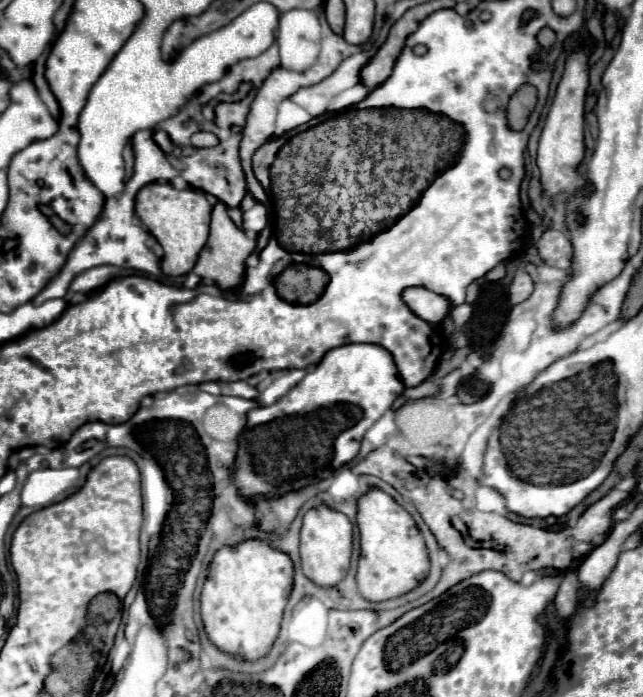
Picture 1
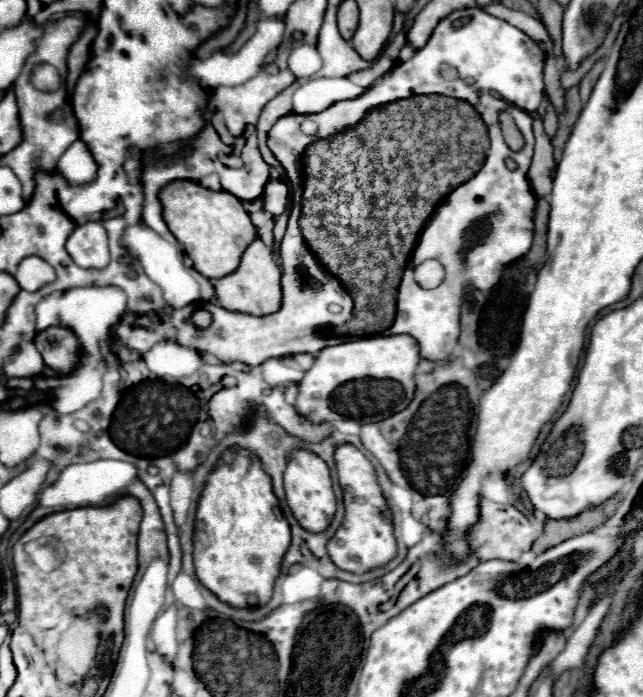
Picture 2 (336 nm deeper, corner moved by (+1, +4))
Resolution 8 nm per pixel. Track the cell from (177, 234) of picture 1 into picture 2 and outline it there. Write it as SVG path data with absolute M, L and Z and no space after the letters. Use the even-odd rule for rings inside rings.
M172 181L162 187L158 199L164 207L162 215L168 229L184 245L194 269L208 279L218 279L232 273L240 263L244 247L256 239L256 229L246 209L240 199L228 191L210 191L194 181Z

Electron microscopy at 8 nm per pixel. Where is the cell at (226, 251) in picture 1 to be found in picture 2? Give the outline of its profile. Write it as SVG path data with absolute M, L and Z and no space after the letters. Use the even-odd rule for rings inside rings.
M254 239L242 253L238 269L226 277L220 277L214 289L218 305L228 311L240 311L248 315L268 315L272 311L278 311L280 307L280 295L282 295L280 267L274 263L270 249L260 239Z

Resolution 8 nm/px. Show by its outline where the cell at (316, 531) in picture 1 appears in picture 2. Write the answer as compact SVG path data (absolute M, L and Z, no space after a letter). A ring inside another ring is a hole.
M296 451L284 471L284 489L288 505L302 529L306 529L308 533L322 533L328 529L330 519L336 513L336 495L332 489L328 465L318 455L308 451Z

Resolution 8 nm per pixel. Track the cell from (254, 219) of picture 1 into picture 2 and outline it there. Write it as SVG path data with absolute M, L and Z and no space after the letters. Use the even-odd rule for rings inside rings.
M268 181L266 187L264 187L262 201L264 201L264 209L270 215L278 217L284 211L286 201L288 201L288 187L286 187L286 183L282 183L282 181Z

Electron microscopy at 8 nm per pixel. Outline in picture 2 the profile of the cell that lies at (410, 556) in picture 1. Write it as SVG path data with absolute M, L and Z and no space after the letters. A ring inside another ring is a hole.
M354 445L338 447L336 467L338 467L338 481L344 491L346 517L342 527L328 541L328 555L340 569L350 573L366 573L384 567L388 561L396 557L398 547L392 527L392 513L386 505L382 487L376 479L376 471L372 463Z

